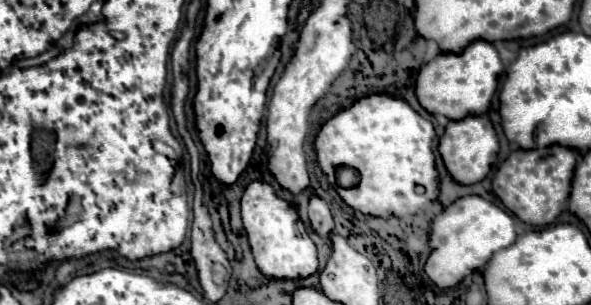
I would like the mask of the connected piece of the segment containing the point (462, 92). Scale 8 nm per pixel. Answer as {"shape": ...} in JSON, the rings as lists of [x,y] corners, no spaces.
{"shape":[[[473,41],[463,55],[439,53],[431,63],[425,63],[417,75],[415,95],[425,111],[431,115],[445,115],[447,119],[463,119],[467,115],[483,115],[497,89],[497,77],[503,65],[497,49],[487,41]]]}

